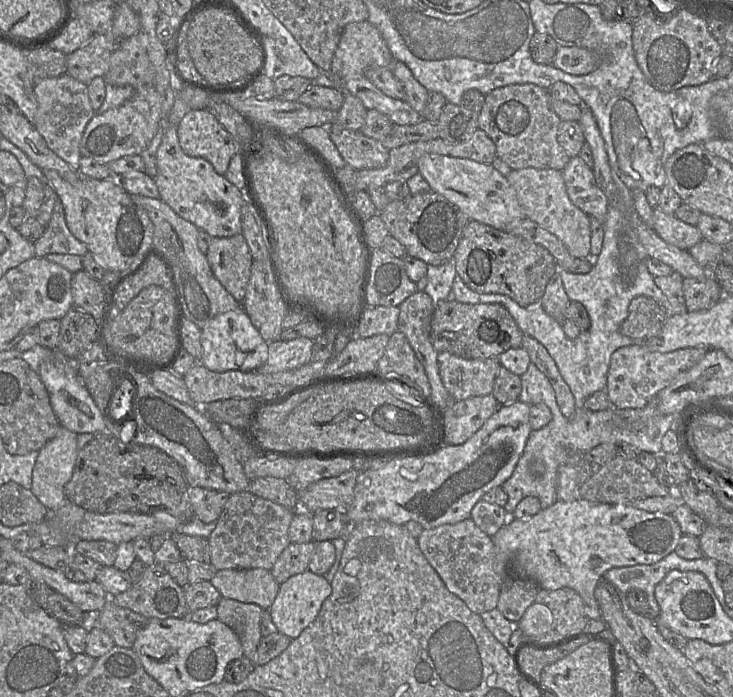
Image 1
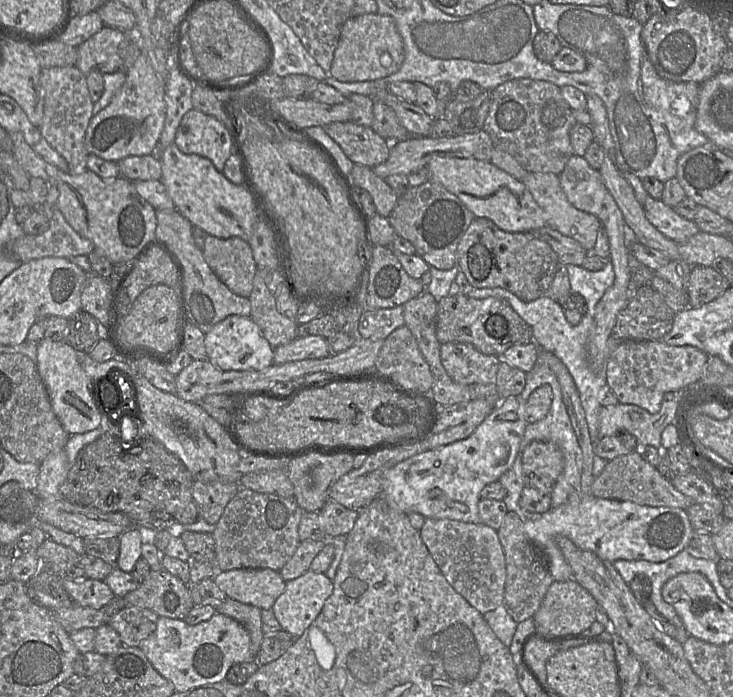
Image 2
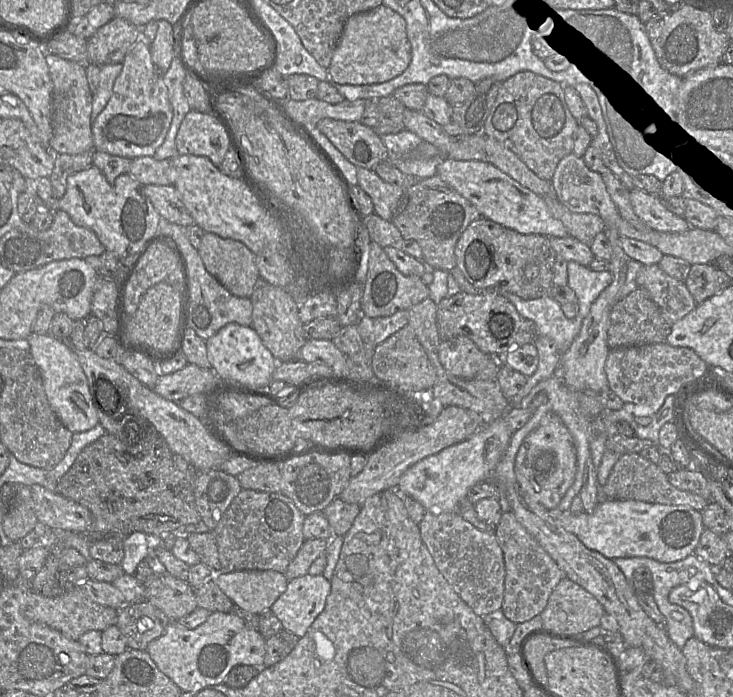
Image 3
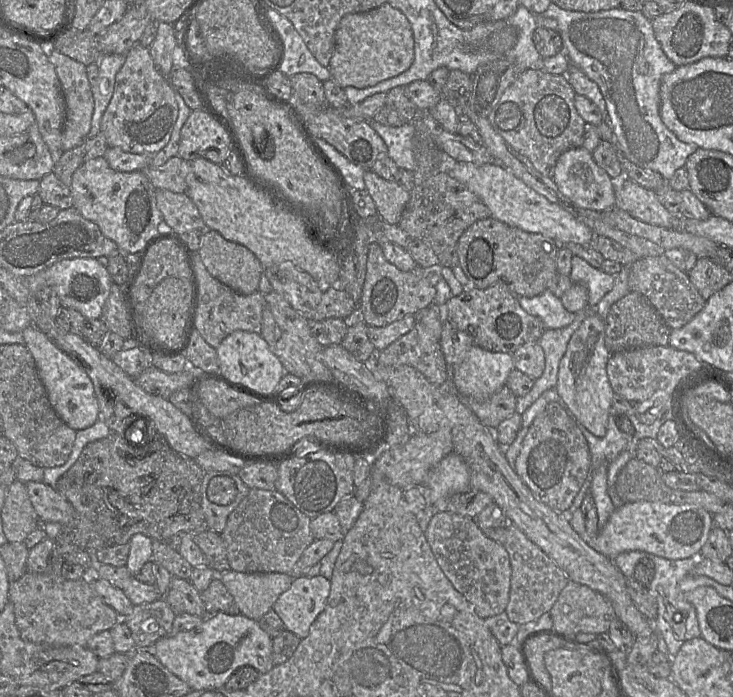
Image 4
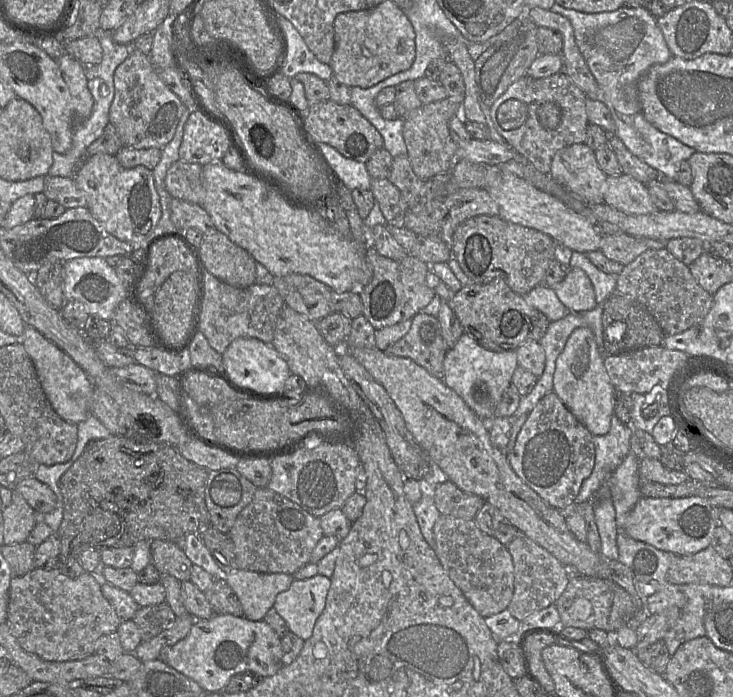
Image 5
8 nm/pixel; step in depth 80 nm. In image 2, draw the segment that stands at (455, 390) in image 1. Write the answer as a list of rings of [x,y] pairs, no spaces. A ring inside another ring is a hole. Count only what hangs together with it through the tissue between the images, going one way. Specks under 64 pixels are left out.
[[[468,343],[440,345],[441,363],[449,377],[459,384],[495,383],[501,357],[481,353]]]

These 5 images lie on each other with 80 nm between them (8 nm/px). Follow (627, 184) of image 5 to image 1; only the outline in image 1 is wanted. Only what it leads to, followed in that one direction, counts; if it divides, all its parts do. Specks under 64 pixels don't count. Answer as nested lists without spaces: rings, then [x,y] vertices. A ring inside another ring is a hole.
[[[658,207],[653,211],[653,229],[665,242],[682,250],[689,250],[703,239],[696,226],[665,214]]]

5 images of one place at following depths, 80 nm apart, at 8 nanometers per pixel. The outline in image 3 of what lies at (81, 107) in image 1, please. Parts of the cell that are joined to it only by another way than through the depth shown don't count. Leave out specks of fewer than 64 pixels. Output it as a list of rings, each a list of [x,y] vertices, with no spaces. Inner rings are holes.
[[[46,53],[46,63],[53,84],[52,90],[52,137],[49,146],[58,154],[81,154],[94,149],[91,113],[92,92],[86,78],[86,67]]]

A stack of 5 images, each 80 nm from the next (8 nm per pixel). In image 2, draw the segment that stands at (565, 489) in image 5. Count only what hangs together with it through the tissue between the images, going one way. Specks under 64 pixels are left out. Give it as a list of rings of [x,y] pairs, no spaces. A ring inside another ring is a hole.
[[[533,441],[522,454],[524,487],[519,500],[523,516],[551,509],[551,492],[564,467],[561,451],[552,443]]]

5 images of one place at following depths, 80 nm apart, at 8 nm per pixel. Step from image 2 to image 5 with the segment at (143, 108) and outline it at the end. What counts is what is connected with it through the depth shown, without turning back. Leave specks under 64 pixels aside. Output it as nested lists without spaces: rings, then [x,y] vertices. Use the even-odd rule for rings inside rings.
[[[131,48],[129,56],[114,72],[114,88],[109,122],[115,127],[123,146],[163,149],[172,140],[187,107],[160,79],[149,56]]]

